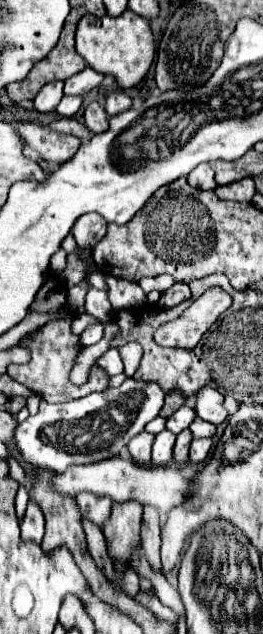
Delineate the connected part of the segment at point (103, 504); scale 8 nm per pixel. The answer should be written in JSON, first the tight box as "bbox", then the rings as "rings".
{"bbox":[77,493,111,525],"rings":[[[79,493],[77,495],[77,505],[81,509],[81,513],[91,519],[95,525],[103,525],[111,513],[111,497],[99,497],[93,493]]]}

